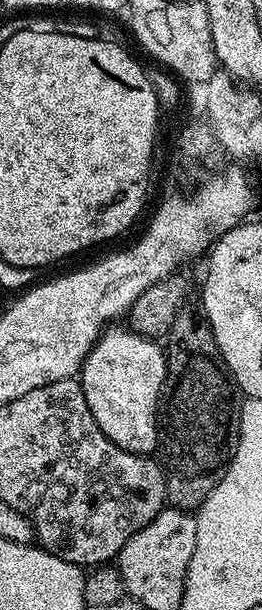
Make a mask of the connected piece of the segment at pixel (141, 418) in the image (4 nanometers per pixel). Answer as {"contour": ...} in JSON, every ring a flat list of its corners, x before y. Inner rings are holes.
{"contour":[[128,327,122,329,106,328,103,336,93,344,93,350,85,357,79,370,81,390,87,399,87,407,91,415,95,415,95,423,103,431,111,443,123,447,132,453,152,454,158,448,157,415,161,400,161,387,165,383,165,350,154,338,142,337]]}

